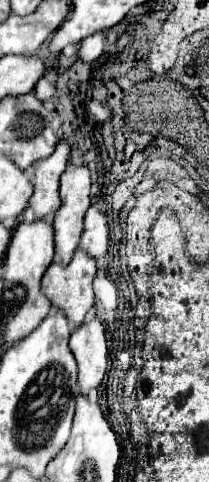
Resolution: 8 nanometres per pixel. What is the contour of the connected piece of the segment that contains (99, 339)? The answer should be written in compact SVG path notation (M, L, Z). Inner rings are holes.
M89 320L73 330L69 348L79 366L79 388L89 394L97 388L107 372L105 328L99 320Z

